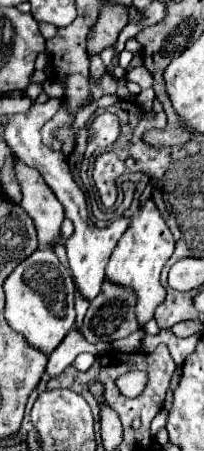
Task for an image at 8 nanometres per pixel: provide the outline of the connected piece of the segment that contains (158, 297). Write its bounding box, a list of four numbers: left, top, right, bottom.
[106,201,174,327]

